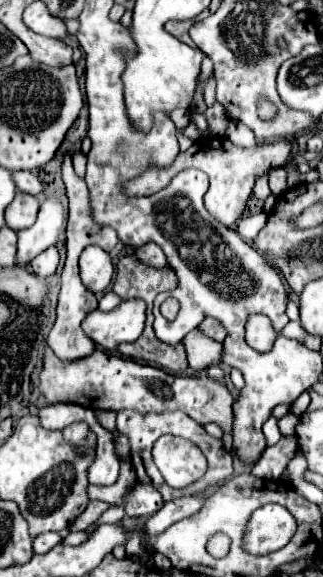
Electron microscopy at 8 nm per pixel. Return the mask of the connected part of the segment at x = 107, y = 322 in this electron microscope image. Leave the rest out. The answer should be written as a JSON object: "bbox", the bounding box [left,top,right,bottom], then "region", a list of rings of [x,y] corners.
{"bbox":[83,300,145,352],"region":[[[127,300],[111,312],[93,310],[83,320],[85,334],[101,348],[113,352],[123,342],[135,342],[145,324],[145,302]]]}

